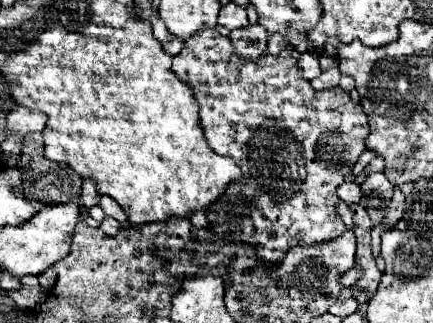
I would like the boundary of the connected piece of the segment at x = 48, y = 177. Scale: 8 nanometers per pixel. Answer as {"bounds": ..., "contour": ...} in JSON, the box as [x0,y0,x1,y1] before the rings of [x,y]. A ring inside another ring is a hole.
{"bounds":[20,133,82,203],"contour":[[[28,133],[22,143],[22,155],[20,155],[22,175],[24,175],[24,193],[26,199],[40,199],[48,203],[60,203],[70,201],[80,195],[82,179],[78,173],[70,171],[70,167],[62,163],[50,163],[50,159],[44,157],[44,139],[42,133]]]}

